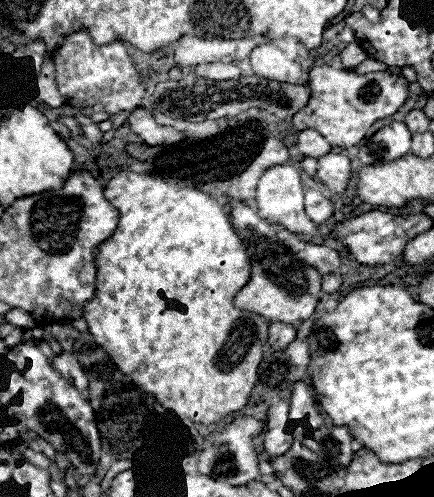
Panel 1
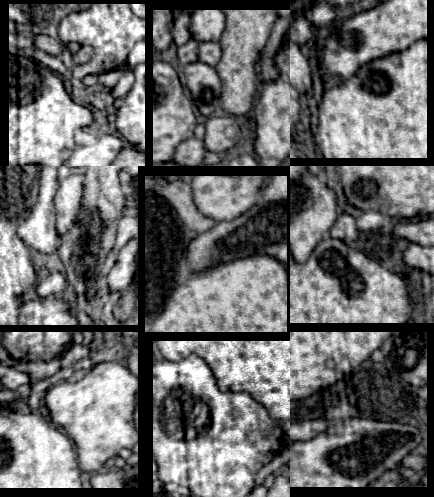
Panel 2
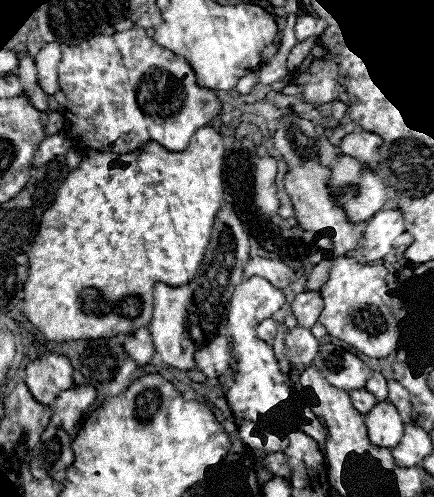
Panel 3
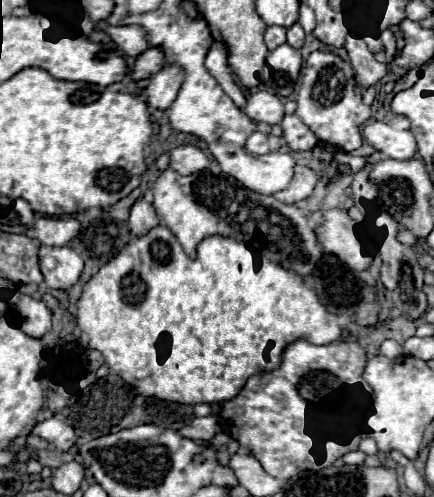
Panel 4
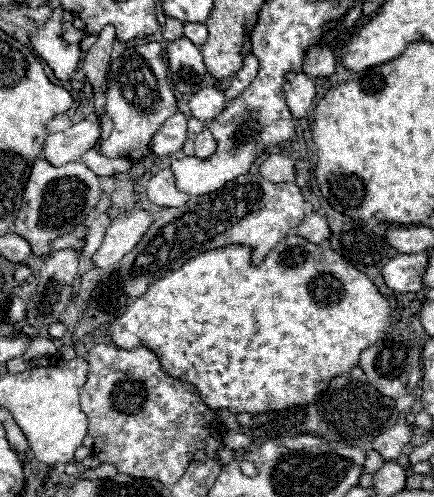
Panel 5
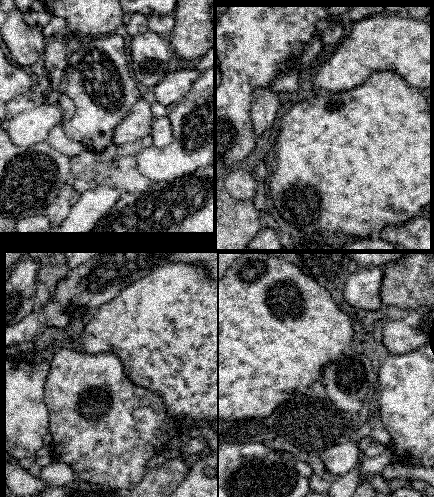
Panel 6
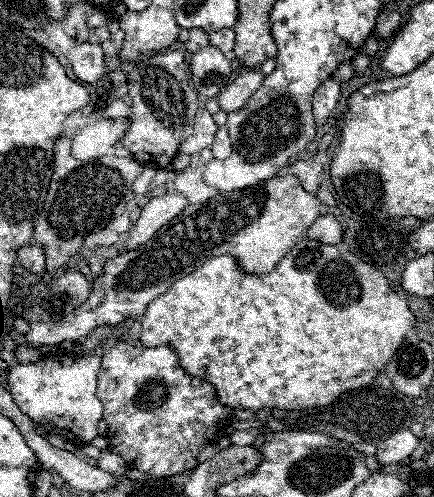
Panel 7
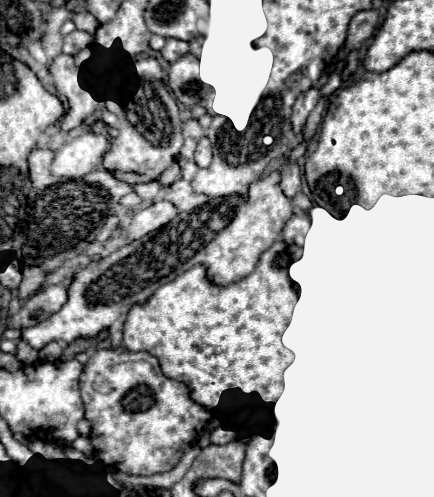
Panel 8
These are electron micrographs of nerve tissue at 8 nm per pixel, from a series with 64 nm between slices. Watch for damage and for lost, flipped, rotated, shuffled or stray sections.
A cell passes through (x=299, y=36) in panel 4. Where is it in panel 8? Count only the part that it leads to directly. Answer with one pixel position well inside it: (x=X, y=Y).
(x=173, y=51)

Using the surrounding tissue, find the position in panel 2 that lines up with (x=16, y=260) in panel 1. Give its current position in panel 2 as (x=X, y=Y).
(x=211, y=463)

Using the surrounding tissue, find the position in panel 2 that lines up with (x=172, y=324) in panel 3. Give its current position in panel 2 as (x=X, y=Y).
(x=306, y=223)

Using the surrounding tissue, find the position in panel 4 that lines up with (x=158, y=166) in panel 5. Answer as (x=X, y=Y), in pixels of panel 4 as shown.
(x=305, y=164)

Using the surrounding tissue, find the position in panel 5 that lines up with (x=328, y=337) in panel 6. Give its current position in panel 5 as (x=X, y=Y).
(x=368, y=323)

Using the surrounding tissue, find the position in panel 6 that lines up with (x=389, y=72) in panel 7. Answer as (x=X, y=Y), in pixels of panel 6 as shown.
(x=329, y=90)

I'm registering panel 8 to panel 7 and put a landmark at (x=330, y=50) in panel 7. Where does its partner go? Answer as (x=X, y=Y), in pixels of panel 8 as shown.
(x=310, y=55)

